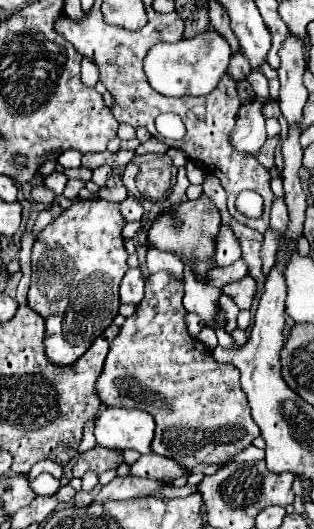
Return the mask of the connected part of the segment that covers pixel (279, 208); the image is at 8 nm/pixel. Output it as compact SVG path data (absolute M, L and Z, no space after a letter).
M274 198L274 206L270 210L270 226L274 230L282 232L282 240L280 240L280 248L284 246L284 232L286 232L286 222L288 222L288 214L286 214L286 204L284 198Z

